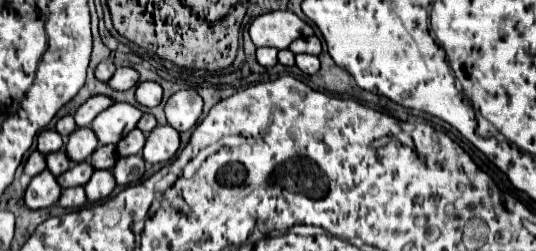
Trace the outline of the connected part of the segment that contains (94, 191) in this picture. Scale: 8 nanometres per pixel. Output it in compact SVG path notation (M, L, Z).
M96 170L92 178L88 180L88 184L84 186L88 202L98 202L98 200L108 198L114 188L116 188L116 182L110 170Z

